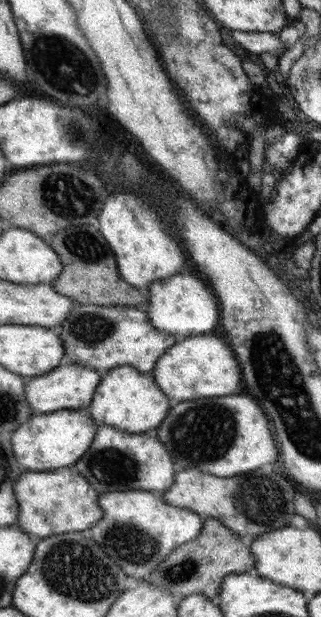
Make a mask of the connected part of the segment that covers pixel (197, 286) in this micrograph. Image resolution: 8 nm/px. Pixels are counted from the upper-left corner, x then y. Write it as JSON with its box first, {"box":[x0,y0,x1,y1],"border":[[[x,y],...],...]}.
{"box":[144,271,220,336],"border":[[[185,271],[174,277],[163,278],[149,285],[146,292],[149,300],[144,307],[149,313],[150,322],[157,330],[167,334],[183,334],[183,336],[205,334],[213,330],[220,320],[217,295],[213,287],[207,286],[205,280],[201,280],[197,274],[187,274]]]}

